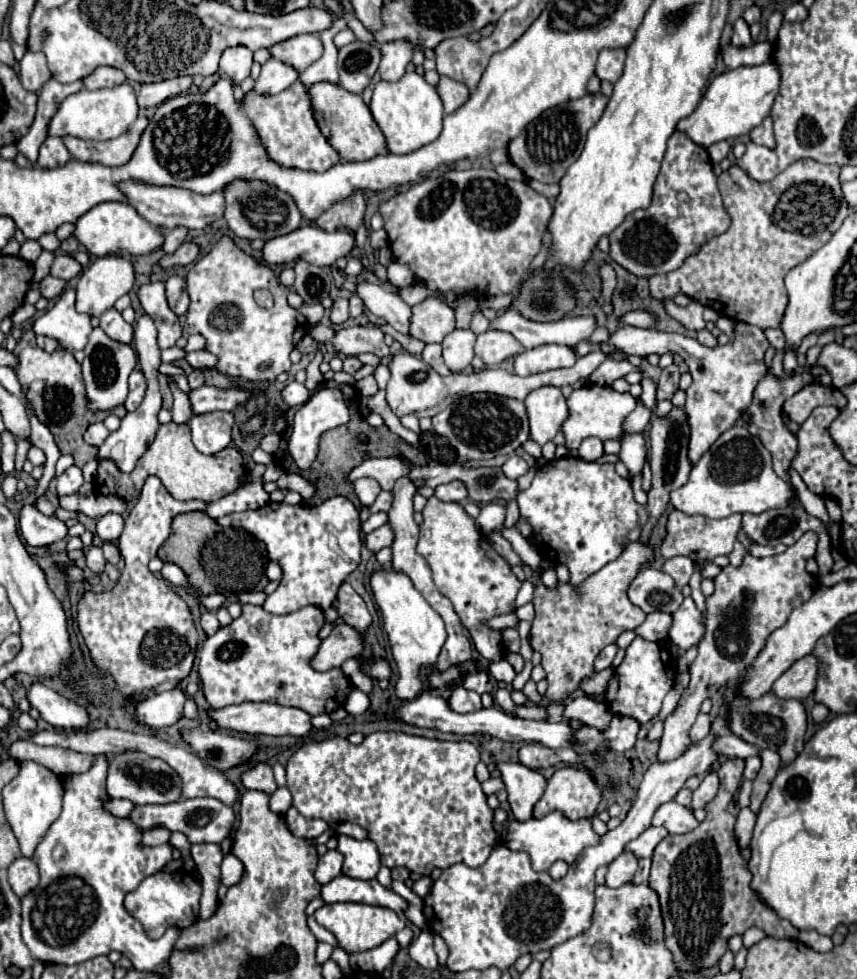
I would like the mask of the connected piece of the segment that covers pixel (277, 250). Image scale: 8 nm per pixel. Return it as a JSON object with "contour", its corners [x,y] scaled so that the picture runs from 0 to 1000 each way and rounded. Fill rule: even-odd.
{"contour":[[[358,230],[358,232],[349,232],[337,240],[328,240],[323,244],[312,246],[307,252],[307,265],[309,269],[337,269],[337,267],[356,265],[358,269],[372,273],[386,273],[393,265],[407,263],[407,256],[412,256],[412,252],[417,252],[414,236],[407,236],[407,232],[396,232],[393,236],[384,238],[379,234],[372,234],[370,230]]]}

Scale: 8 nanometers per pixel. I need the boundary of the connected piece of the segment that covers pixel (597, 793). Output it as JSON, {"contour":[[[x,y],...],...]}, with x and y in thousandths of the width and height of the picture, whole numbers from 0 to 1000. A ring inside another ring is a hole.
{"contour":[[[655,783],[641,796],[634,814],[622,826],[622,832],[634,835],[648,826],[655,826],[666,839],[692,835],[704,810],[706,806],[683,785]]]}

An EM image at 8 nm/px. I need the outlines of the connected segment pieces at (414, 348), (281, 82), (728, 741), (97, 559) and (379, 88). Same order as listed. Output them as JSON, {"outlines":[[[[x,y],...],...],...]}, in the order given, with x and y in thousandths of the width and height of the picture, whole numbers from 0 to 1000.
{"outlines":[[[[456,338],[456,342],[459,342],[459,346],[463,346],[463,348],[470,352],[473,359],[477,359],[480,363],[491,363],[496,350],[491,350],[489,346],[475,346],[473,342],[468,342],[468,340],[463,340],[463,338]]],[[[314,60],[305,70],[305,77],[298,85],[298,93],[307,97],[323,97],[333,93],[337,87],[342,87],[347,79],[349,75],[335,64],[328,64],[326,60]]],[[[855,749],[841,751],[841,755],[837,755],[837,759],[832,759],[832,767],[837,767],[837,771],[844,771],[844,773],[855,773],[855,771],[886,771],[886,765],[881,761],[869,759],[867,755],[862,755]]],[[[106,557],[104,563],[102,563],[102,579],[106,579],[111,585],[120,585],[120,579],[123,579],[123,571],[120,571],[120,565],[116,559]]],[[[473,75],[466,83],[442,83],[435,91],[435,101],[431,107],[435,122],[440,124],[442,132],[452,142],[452,152],[456,156],[470,158],[487,154],[494,148],[508,144],[515,136],[517,124],[517,105],[510,97],[510,89],[501,87],[496,79],[487,75]]]]}

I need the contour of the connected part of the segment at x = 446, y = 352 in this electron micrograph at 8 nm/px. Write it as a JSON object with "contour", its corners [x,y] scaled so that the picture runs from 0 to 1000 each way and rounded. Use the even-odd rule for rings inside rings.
{"contour":[[[531,336],[531,338],[526,338],[515,350],[519,373],[526,379],[547,377],[550,369],[554,365],[552,352],[554,352],[554,340],[550,336]]]}

